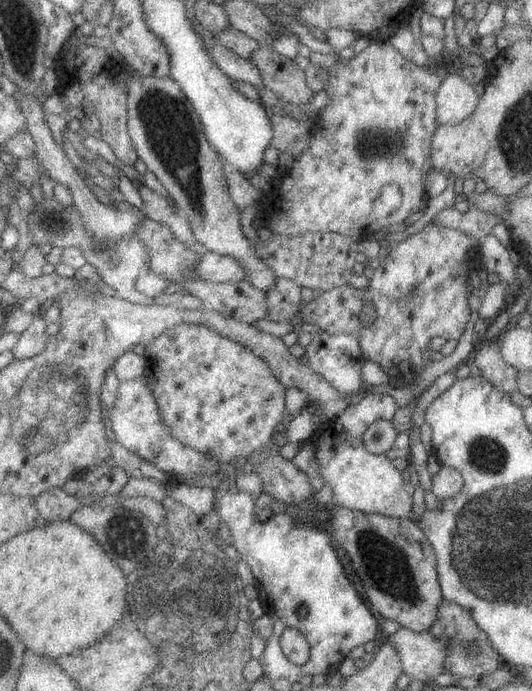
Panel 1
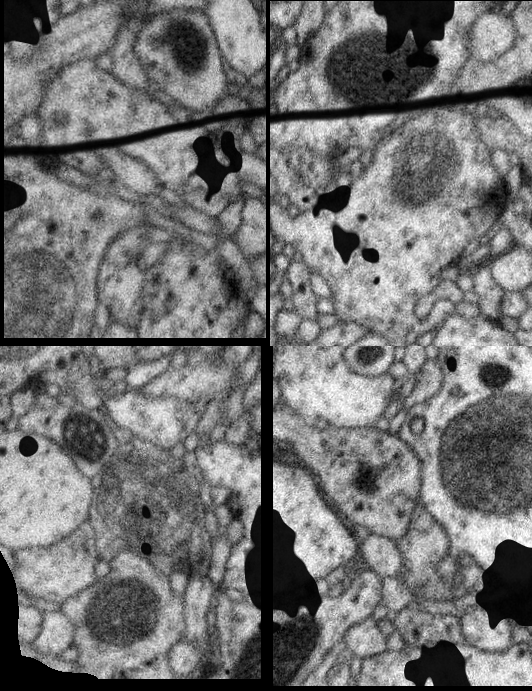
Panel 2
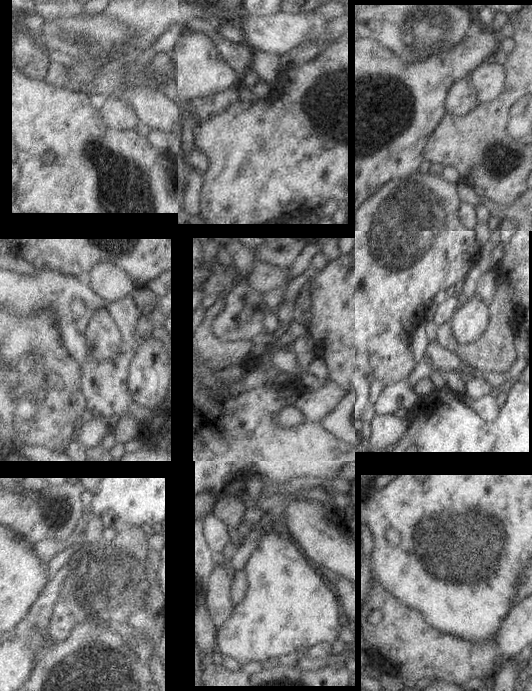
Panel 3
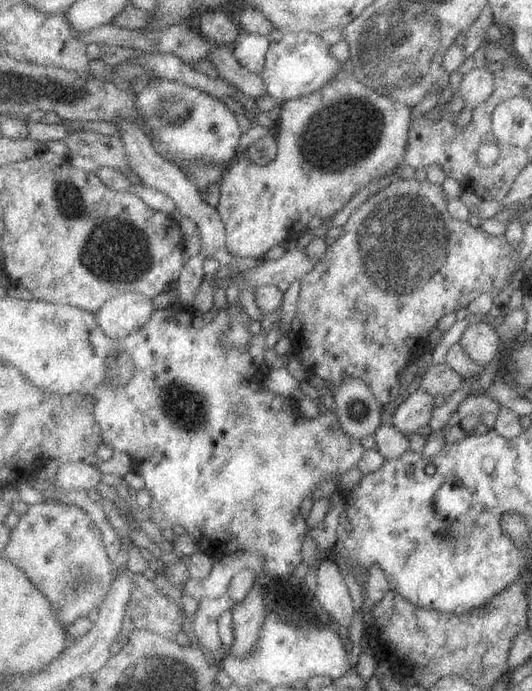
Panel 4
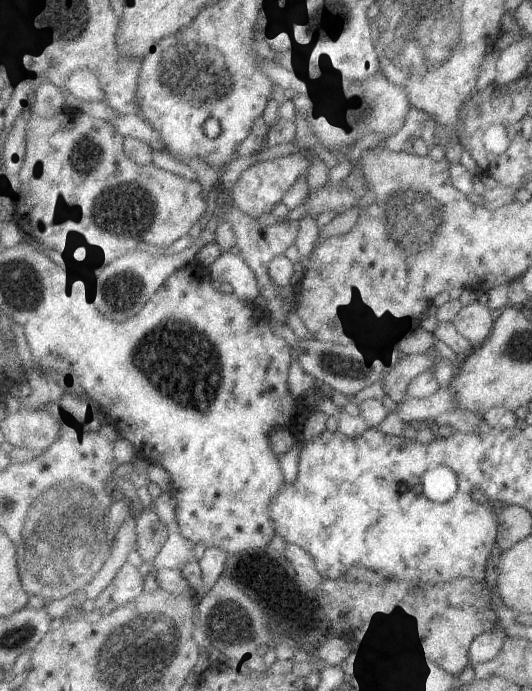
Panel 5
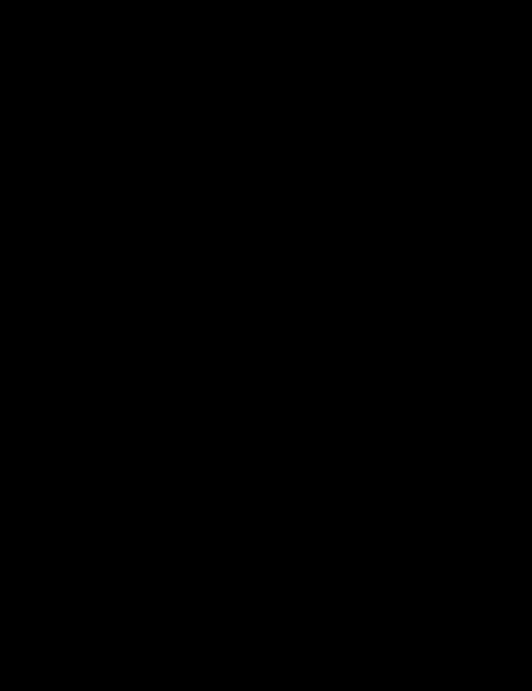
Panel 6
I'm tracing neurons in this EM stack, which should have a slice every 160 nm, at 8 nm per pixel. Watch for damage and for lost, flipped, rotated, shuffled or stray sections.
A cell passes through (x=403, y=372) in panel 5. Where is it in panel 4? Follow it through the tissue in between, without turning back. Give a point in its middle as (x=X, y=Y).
(x=438, y=381)

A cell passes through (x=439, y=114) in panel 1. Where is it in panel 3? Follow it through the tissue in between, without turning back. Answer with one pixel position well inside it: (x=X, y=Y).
(x=488, y=79)

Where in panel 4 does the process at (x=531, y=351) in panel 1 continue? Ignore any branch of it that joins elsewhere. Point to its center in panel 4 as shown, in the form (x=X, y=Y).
(x=480, y=342)

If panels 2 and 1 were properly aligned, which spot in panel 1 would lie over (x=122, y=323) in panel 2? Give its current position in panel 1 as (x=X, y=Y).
(x=140, y=419)

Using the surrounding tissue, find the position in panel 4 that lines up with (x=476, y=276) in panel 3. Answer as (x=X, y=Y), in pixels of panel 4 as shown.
(x=485, y=299)

